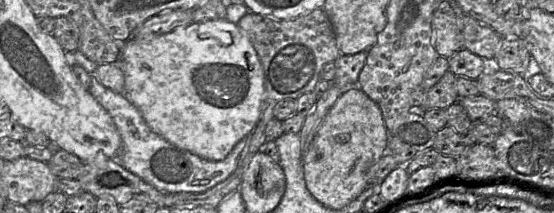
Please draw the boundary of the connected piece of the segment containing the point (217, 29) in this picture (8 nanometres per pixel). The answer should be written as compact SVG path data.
M227 20L191 23L178 27L172 32L155 36L151 39L137 39L135 36L122 44L121 56L117 62L125 74L124 95L141 112L152 131L166 139L176 147L188 151L208 161L223 161L234 146L245 139L254 129L259 116L264 93L264 71L256 51L247 36Z

